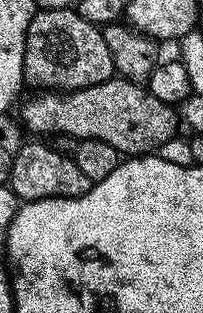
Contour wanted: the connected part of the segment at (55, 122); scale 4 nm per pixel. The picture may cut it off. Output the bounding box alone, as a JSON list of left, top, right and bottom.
[19,76,179,156]

